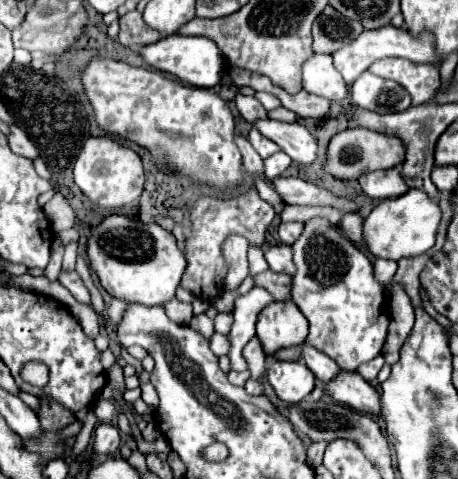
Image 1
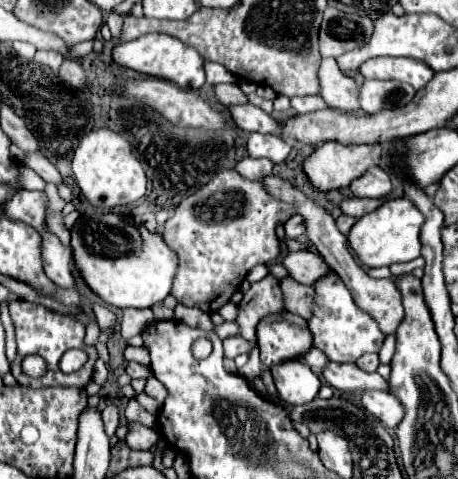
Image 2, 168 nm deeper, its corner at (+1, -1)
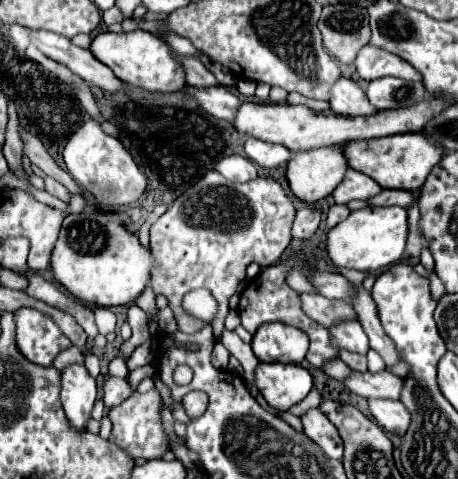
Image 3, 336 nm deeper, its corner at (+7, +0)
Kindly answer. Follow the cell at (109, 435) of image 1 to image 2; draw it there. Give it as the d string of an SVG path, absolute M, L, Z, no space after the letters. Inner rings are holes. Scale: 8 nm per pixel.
M109 403L103 409L103 423L105 423L105 433L109 437L113 437L115 435L115 429L119 425L119 409L117 409L117 403Z

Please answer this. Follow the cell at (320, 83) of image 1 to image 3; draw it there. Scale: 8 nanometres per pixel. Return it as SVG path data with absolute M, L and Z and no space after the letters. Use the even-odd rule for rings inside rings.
M341 76L333 84L329 104L331 104L333 112L345 114L345 116L369 116L369 114L377 112L369 104L369 100L367 100L365 92L361 90L361 86L355 80L345 78L345 76Z

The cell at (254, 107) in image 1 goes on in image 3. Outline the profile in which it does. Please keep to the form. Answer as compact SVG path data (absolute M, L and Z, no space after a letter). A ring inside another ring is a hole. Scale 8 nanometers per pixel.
M181 58L181 64L185 66L187 72L187 84L193 88L211 88L211 86L219 86L219 82L215 80L215 76L203 66L201 60L197 58Z

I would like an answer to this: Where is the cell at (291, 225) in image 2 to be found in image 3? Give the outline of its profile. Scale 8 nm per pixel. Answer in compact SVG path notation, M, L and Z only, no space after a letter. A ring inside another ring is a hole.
M299 208L291 226L291 236L307 240L315 234L317 226L319 226L319 212L311 208Z

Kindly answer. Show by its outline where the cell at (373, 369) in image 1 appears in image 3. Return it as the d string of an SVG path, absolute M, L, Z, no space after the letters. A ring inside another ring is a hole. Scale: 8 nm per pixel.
M341 352L339 356L351 370L357 370L357 372L365 372L367 370L367 358L361 356L361 354L351 354L351 352Z

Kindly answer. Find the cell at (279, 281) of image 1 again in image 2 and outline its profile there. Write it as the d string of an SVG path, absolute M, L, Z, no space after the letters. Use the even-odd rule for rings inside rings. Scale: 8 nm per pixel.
M291 277L281 279L281 289L285 295L285 305L289 313L301 315L303 319L309 319L313 315L313 305L315 305L315 289L297 283Z

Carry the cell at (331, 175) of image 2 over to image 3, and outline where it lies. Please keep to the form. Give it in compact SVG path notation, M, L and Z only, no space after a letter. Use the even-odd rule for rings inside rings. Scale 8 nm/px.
M321 146L317 150L293 154L287 168L287 180L293 194L305 202L317 202L331 196L341 184L349 164L341 146Z

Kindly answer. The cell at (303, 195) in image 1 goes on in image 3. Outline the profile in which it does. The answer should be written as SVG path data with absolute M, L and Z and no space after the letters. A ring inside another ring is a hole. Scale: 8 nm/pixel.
M381 190L377 196L369 198L369 206L401 206L401 208L409 208L413 204L415 196L413 192L405 192L405 190Z

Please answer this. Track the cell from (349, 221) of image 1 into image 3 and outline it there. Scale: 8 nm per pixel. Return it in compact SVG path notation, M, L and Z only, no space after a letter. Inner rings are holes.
M333 204L329 208L329 216L327 216L327 226L333 228L337 226L341 220L345 220L349 216L349 208L347 206L341 206L341 204Z

